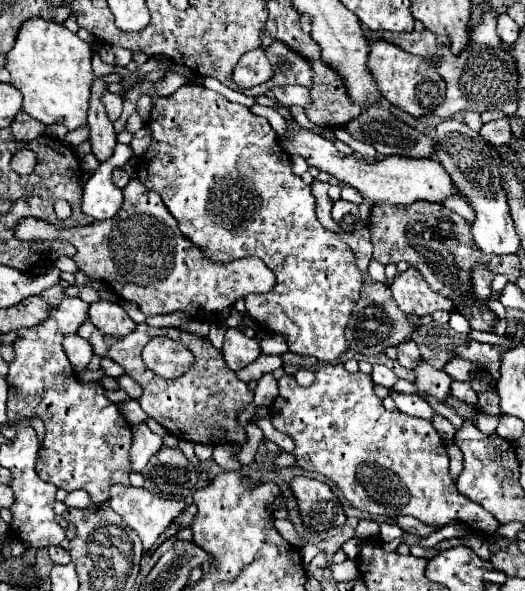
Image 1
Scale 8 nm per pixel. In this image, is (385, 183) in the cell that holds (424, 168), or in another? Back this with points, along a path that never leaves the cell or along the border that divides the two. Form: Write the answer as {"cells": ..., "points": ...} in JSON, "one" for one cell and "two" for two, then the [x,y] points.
{"cells":"one","points":[[405,182]]}

